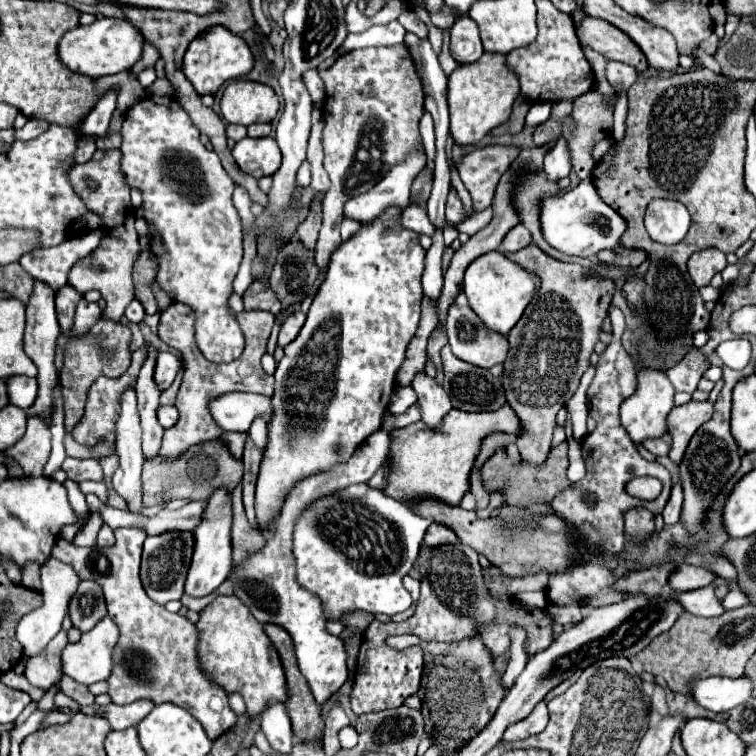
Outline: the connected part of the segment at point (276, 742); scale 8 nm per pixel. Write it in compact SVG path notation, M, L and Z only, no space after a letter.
M272 702L266 706L266 710L260 714L260 728L266 734L270 746L280 752L288 754L294 746L294 732L290 726L290 718L286 714L284 704Z

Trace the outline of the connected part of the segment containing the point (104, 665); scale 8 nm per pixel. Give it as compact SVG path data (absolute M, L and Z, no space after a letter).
M110 616L102 618L76 644L68 644L62 652L62 670L82 684L108 680L114 668L112 650L118 642L118 628Z

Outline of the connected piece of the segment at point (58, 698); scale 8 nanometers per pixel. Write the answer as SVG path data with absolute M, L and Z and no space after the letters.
M59 691L54 697L54 704L63 710L68 711L71 714L79 712L79 704L75 701L71 701L68 696L66 696L62 691Z

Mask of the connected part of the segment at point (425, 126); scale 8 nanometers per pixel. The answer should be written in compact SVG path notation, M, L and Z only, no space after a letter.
M424 112L420 120L420 134L422 134L422 142L424 142L428 160L434 160L434 122L432 122L430 112Z

